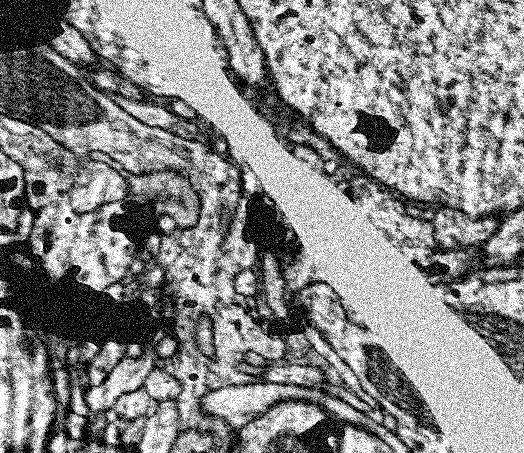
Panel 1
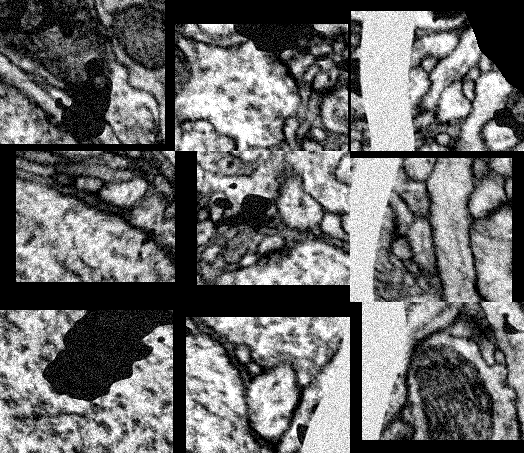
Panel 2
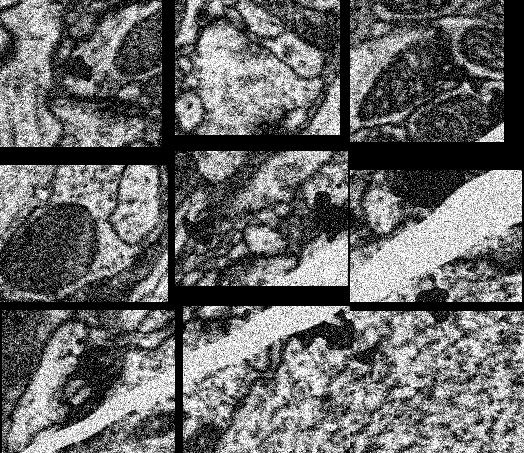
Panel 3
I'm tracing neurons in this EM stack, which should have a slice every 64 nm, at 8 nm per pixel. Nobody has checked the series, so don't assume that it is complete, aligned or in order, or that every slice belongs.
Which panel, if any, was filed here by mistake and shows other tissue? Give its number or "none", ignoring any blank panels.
none

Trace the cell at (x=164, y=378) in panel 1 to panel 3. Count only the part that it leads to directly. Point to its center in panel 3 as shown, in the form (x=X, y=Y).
(x=257, y=19)

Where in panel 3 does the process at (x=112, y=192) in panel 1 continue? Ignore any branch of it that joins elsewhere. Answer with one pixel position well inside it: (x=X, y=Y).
(x=139, y=194)

